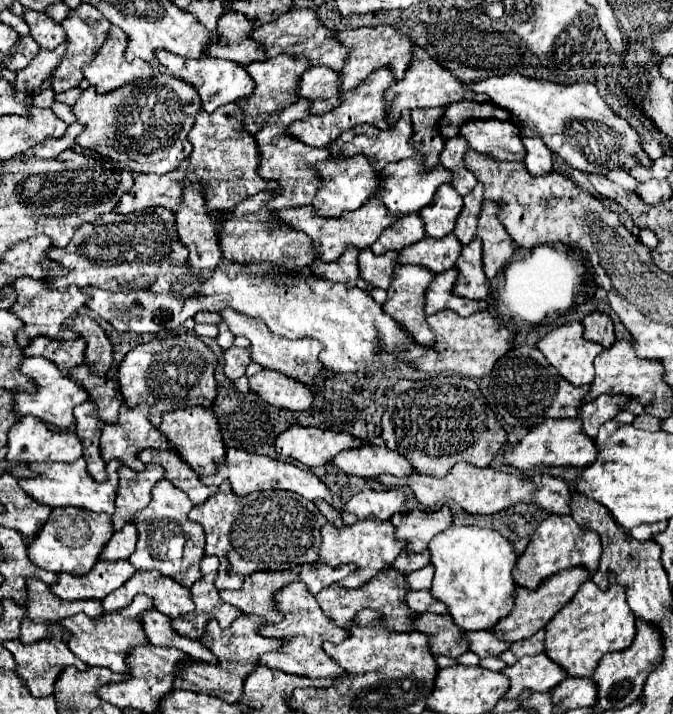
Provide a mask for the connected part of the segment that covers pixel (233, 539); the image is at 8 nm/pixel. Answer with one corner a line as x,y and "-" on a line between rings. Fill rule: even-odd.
222,482
218,486
218,492
208,498
208,502
194,506
188,514
192,522
198,522
206,532
206,554
214,554
220,560
218,576
216,576
216,588
218,590
236,590
244,584
244,578
258,570
280,570
284,564
312,564
318,560
318,548
320,548
320,526
326,524
326,518
318,512
314,502
306,502
306,498
300,498
298,494
286,492
286,490
270,490
268,494
248,494
244,498
238,498
228,482

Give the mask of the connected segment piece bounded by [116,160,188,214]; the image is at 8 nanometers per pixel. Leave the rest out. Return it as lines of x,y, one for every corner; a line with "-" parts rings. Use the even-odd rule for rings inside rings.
184,160
176,170
168,174
136,174
134,186
120,198
120,206
116,206
116,214
142,212
146,208
168,208
172,212
180,206
182,196
182,178
186,174
188,160

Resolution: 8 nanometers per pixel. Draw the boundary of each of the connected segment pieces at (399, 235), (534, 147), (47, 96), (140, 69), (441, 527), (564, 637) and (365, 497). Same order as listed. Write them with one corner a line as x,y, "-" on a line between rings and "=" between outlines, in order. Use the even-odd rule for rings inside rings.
406,214
400,216
392,226
388,226
380,238
370,246
374,254
384,254
388,250
400,252
404,246
410,246
414,242
420,242
426,236
424,222
418,214
=
526,136
524,148
526,148
524,164
532,176
542,176
552,172
552,152
544,146
544,142
538,136
530,136
530,138
=
50,88
38,92
36,98
32,98
32,106
36,106
36,108
48,108
52,102
54,102
54,92
=
110,26
104,46
96,52
96,58
84,66
84,78
96,88
98,94
112,92
128,82
146,80
152,76
152,68
146,62
126,62
124,50
128,46
126,34
118,26
=
446,506
436,512
410,510
402,516
400,526
396,528
396,538
406,542
406,552
422,552
428,542
452,526
452,514
=
592,580
584,582
576,592
576,598
552,618
546,626
544,652
552,662
556,662
572,678
592,678
600,658
608,652
626,650
636,634
636,618
626,602
624,590
610,582
612,586
602,592
=
362,490
360,494
352,496
340,510
342,520
346,524
354,524
358,520
376,518
380,522
386,522
396,514
404,504
404,492
402,490

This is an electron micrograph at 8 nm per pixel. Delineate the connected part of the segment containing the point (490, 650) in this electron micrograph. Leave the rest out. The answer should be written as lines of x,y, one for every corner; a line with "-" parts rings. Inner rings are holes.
480,630
464,636
468,640
468,650
474,652
478,658
486,656
500,656
504,650
508,650
510,644
500,642
492,630

